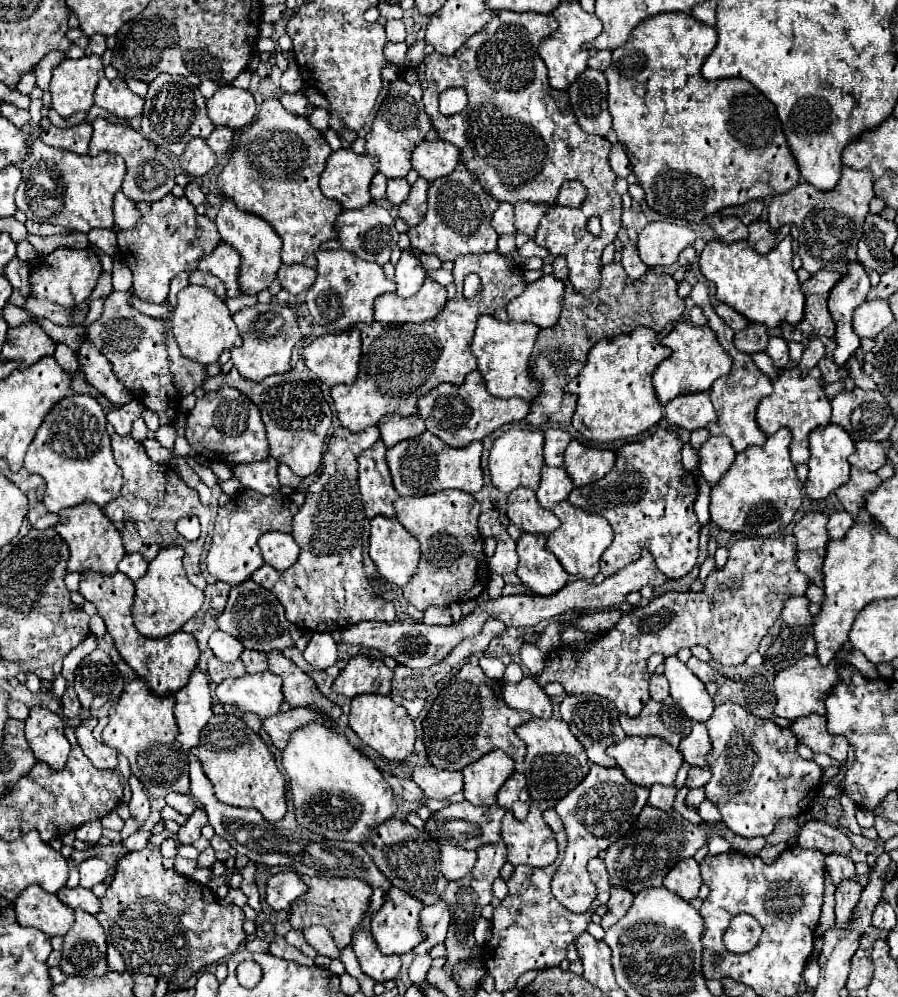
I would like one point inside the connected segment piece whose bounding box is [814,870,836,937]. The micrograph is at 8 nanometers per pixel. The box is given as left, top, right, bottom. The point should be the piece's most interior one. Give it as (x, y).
(827, 919)

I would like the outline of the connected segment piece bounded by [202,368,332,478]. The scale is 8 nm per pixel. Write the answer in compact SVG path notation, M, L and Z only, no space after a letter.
M232 368L228 376L218 374L214 378L204 380L202 384L204 392L214 392L220 386L234 386L260 408L262 420L268 432L268 444L270 444L272 458L286 464L296 476L302 476L302 478L314 474L320 468L324 446L326 446L326 436L332 424L332 412L316 382L302 380L300 372L296 370L268 376L262 382L250 382L242 378L236 368Z

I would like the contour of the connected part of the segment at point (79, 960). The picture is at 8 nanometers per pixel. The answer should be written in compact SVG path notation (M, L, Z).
M84 910L74 912L76 922L64 936L60 970L66 976L82 976L82 978L104 976L108 972L106 934L92 914Z

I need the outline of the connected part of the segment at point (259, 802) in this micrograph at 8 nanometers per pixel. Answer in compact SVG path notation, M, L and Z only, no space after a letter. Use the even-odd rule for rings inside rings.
M232 714L212 716L200 736L200 746L192 750L200 760L204 774L214 786L214 794L228 806L256 808L264 820L278 822L286 814L284 776L278 772L274 756L270 754L264 740L254 734L242 720Z

